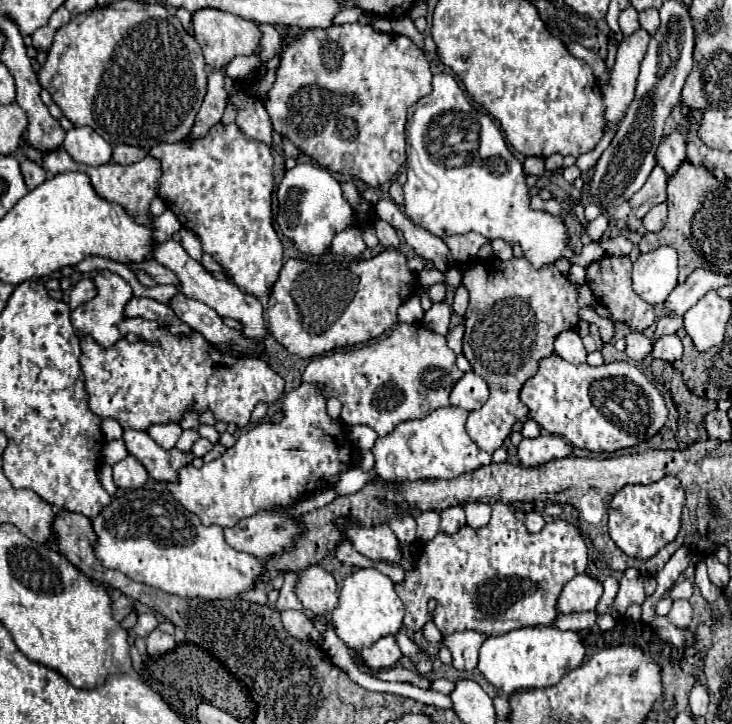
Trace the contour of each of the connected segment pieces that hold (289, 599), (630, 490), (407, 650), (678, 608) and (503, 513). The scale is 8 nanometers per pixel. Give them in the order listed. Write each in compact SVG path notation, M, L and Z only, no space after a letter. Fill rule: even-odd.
M286 573L284 575L284 585L280 589L280 595L278 595L278 601L276 601L276 611L286 611L286 609L296 609L296 611L304 611L304 607L300 605L296 593L294 593L294 585L296 585L296 579L298 579L298 573Z
M662 477L650 485L626 485L622 487L608 509L608 533L612 541L630 557L650 559L664 545L672 543L680 529L680 513L684 505L684 489L676 477Z
M400 629L400 633L396 635L396 641L398 641L404 657L408 657L408 659L414 663L414 667L416 667L416 671L418 671L420 675L426 675L426 673L432 671L432 661L430 661L430 657L428 657L414 641L410 641L410 639L406 637L406 631L404 631L404 629Z
M674 601L672 609L668 613L668 619L672 621L672 625L676 625L678 629L688 629L690 621L692 621L692 607L688 601Z
M496 501L488 525L480 529L464 525L452 535L440 531L432 541L428 541L420 549L414 567L406 571L404 581L396 583L396 593L406 607L404 627L412 631L422 631L422 627L432 617L434 625L444 637L468 629L494 637L522 627L552 625L558 615L558 595L572 577L584 573L588 565L588 549L580 531L568 521L550 521L540 533L528 533L524 525L524 515L526 513L516 511L512 503ZM430 597L438 597L438 607L434 611L428 611Z

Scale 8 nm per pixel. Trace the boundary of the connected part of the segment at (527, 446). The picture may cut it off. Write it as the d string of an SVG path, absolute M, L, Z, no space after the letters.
M540 435L536 439L522 439L522 443L518 445L520 465L530 469L568 455L572 455L572 447L560 435Z

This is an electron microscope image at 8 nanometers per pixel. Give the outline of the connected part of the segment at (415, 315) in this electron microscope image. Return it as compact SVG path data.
M410 297L398 309L398 323L416 323L416 321L422 321L422 317L424 317L424 311L420 307L418 297Z

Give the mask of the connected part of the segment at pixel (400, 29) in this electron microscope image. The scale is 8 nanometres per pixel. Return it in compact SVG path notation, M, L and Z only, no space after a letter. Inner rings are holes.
M398 17L398 19L392 19L392 31L398 33L398 35L406 35L410 37L422 51L424 51L424 35L416 29L414 21L410 17Z

